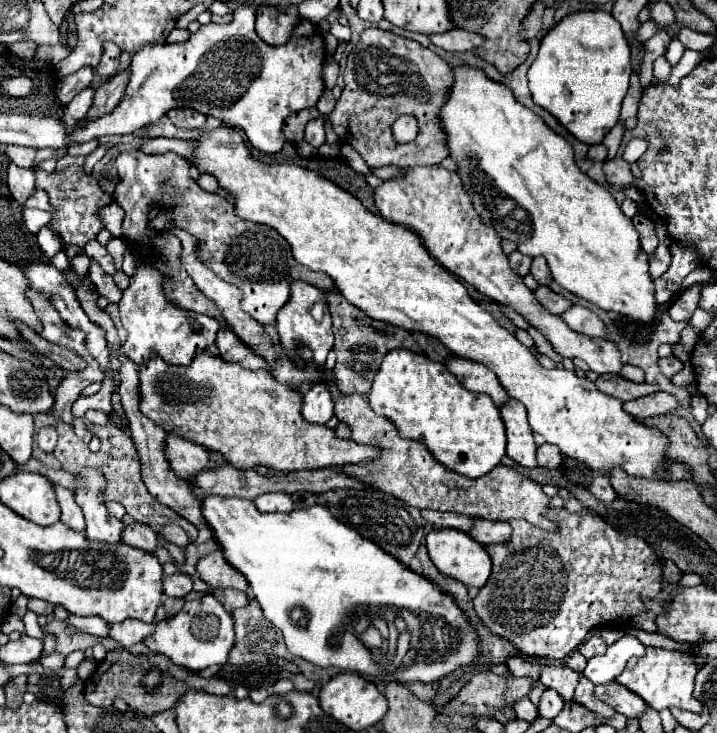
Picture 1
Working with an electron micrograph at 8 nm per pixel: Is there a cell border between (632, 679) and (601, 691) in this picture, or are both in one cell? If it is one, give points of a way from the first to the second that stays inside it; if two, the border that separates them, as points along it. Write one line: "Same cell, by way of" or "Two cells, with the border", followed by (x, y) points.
Two cells, with the border (615, 681), (640, 696), (649, 707)

